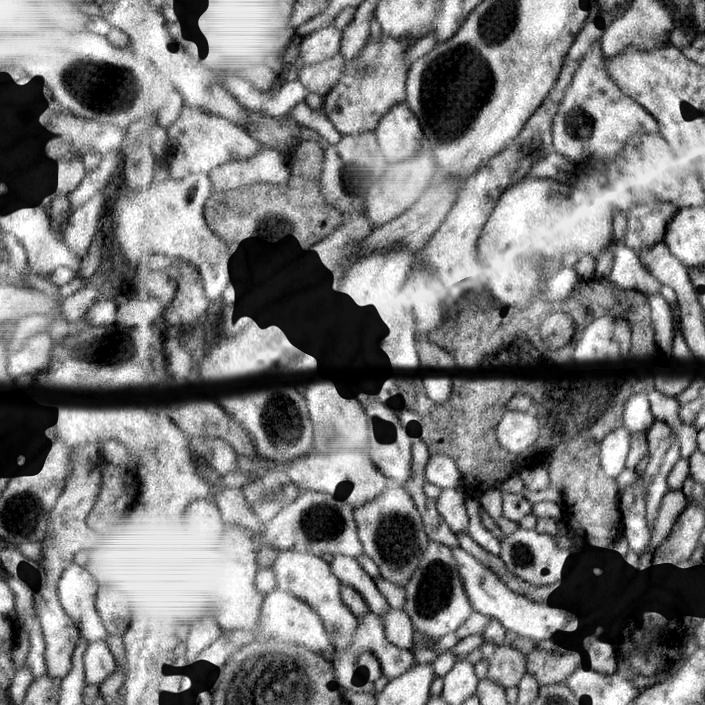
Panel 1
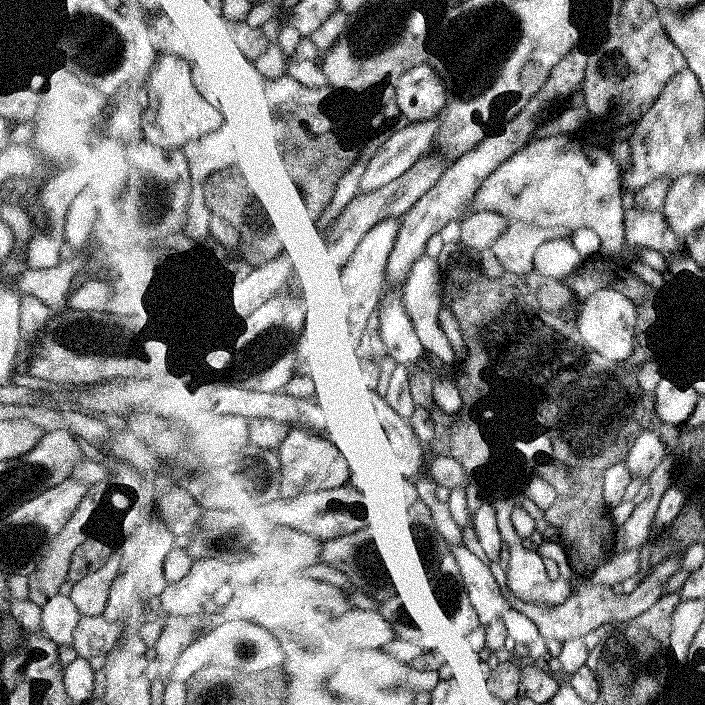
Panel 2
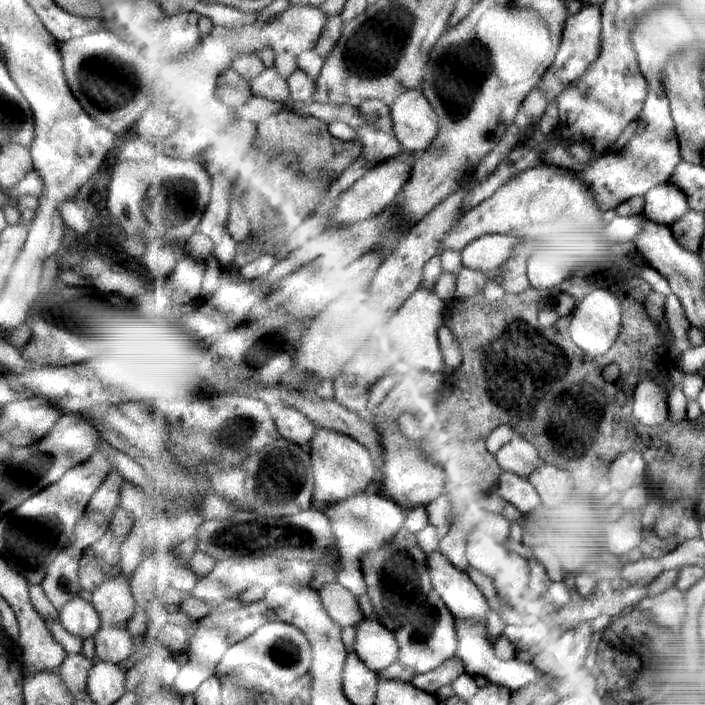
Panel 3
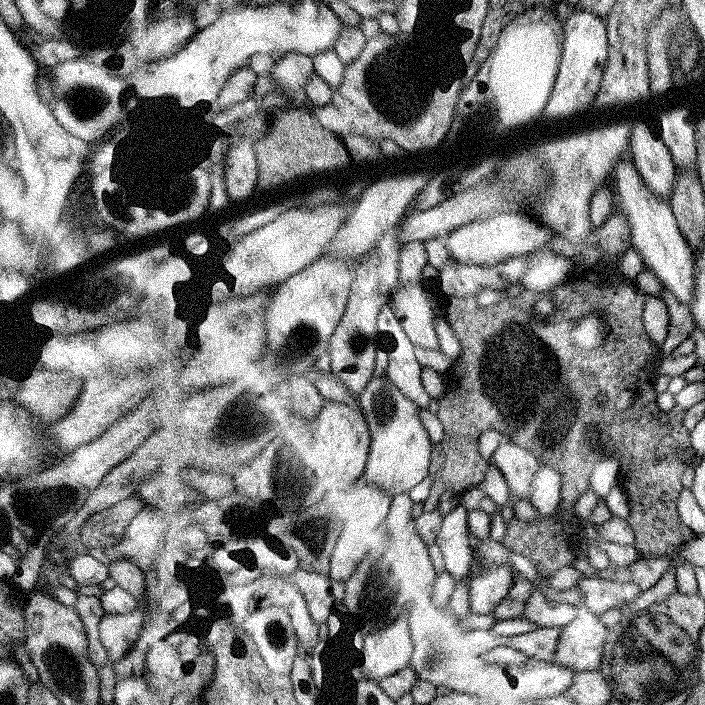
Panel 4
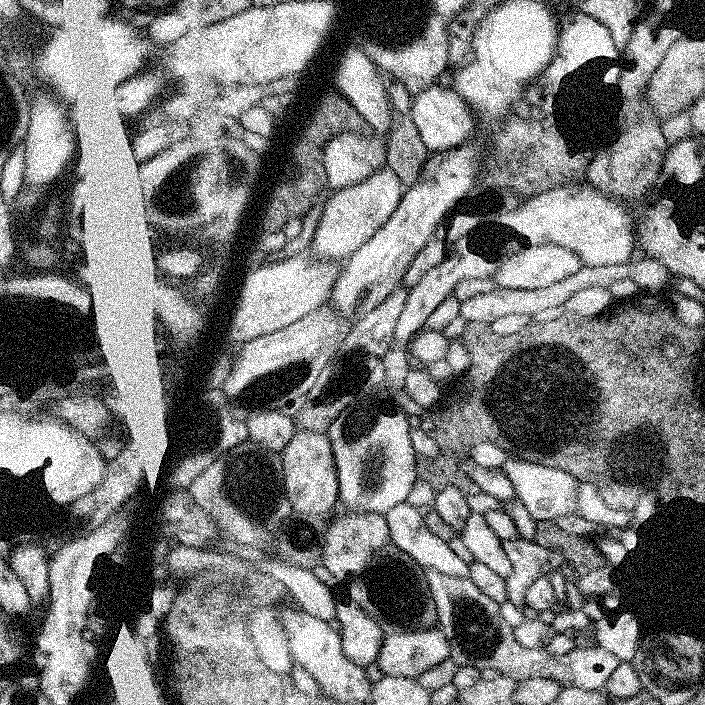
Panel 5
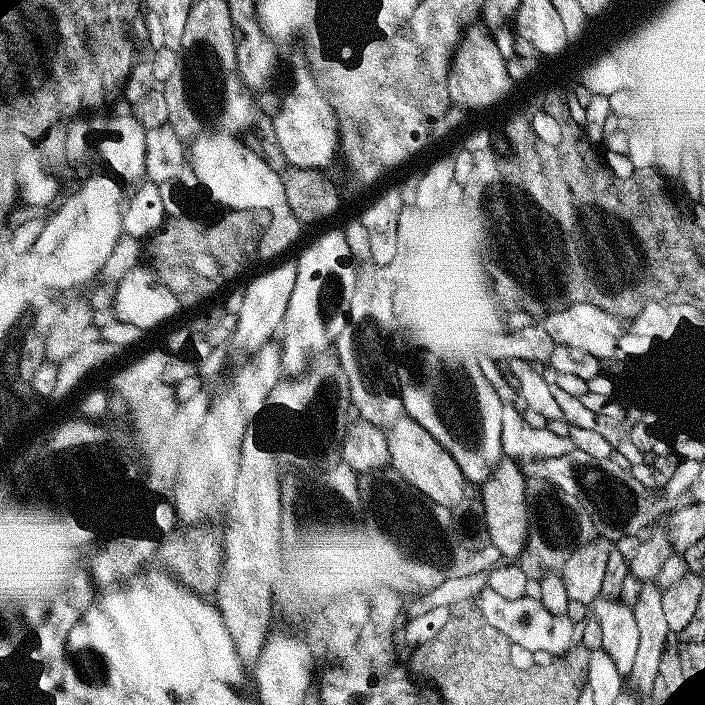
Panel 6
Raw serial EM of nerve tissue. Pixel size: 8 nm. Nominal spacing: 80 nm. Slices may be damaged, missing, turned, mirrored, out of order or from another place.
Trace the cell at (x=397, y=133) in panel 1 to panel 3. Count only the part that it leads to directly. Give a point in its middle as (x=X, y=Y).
(x=416, y=124)

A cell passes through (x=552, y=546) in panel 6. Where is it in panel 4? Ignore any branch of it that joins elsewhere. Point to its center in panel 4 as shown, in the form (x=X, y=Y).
(x=379, y=590)

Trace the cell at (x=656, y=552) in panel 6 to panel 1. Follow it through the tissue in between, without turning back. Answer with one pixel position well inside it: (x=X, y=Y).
(x=507, y=668)

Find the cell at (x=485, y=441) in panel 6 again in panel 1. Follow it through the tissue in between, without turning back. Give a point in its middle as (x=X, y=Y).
(x=441, y=470)

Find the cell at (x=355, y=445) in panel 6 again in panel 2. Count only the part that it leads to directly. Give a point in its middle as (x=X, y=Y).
(x=272, y=435)

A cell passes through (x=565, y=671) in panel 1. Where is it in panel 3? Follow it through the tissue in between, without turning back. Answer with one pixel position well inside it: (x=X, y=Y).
(x=532, y=702)

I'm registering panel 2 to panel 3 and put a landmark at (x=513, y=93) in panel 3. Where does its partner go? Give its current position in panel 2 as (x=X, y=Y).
(x=538, y=65)

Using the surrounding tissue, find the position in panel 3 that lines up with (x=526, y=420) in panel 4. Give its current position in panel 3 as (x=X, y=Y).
(x=538, y=424)

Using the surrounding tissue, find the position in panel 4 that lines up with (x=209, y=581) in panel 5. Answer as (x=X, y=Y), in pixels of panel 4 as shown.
(x=236, y=589)

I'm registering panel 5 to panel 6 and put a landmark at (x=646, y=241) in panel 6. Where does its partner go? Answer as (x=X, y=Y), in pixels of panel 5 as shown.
(x=683, y=473)

